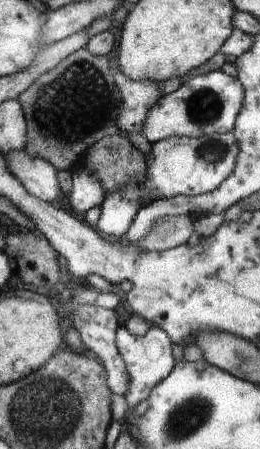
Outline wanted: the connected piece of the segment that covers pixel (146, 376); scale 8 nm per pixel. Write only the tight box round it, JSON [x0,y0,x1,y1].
[115,324,174,409]

